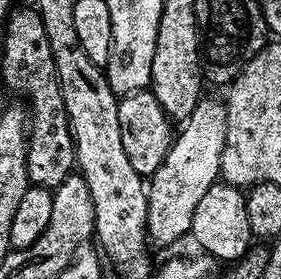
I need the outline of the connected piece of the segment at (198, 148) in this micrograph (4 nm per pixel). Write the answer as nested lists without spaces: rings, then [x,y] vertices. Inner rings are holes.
[[[209,96],[202,97],[195,104],[195,112],[191,112],[191,116],[185,119],[180,130],[167,152],[165,163],[147,182],[147,238],[154,247],[165,246],[184,234],[186,237],[192,231],[195,207],[199,205],[199,200],[203,200],[207,188],[218,181],[227,130],[225,102],[216,102]]]

